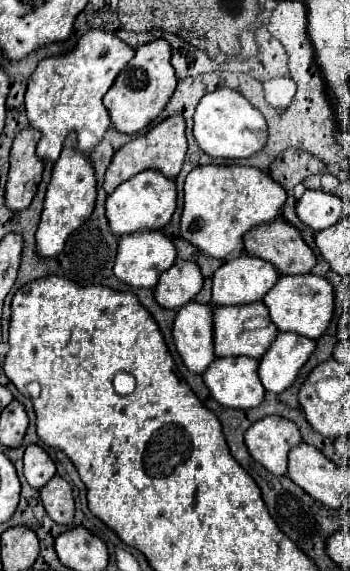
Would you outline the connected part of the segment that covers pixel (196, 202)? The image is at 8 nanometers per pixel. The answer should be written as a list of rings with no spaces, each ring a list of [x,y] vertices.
[[[197,166],[185,180],[185,206],[181,216],[181,236],[193,246],[201,248],[213,258],[225,260],[227,254],[243,250],[241,236],[265,222],[273,222],[281,216],[285,204],[285,190],[263,170],[253,166]]]

